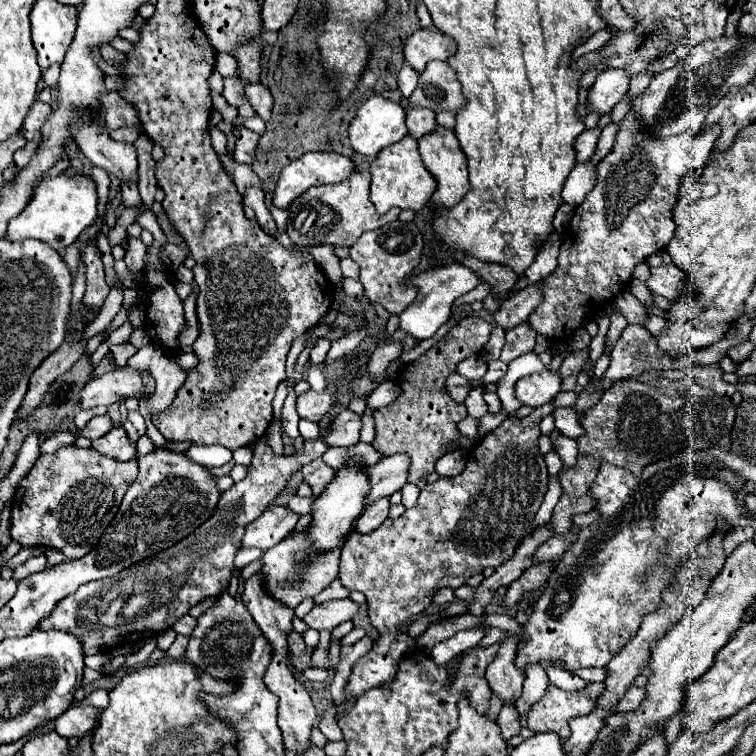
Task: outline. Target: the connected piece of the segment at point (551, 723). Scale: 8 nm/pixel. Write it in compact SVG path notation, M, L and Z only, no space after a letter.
M594 682L574 692L548 684L546 694L528 710L526 726L532 732L556 732L562 740L568 740L570 736L568 722L576 716L592 712L602 690L604 684Z

